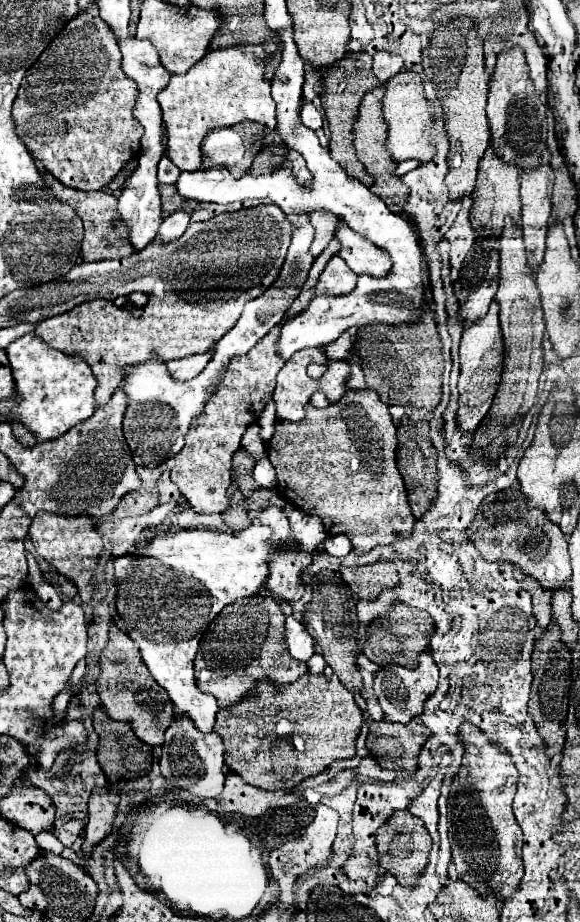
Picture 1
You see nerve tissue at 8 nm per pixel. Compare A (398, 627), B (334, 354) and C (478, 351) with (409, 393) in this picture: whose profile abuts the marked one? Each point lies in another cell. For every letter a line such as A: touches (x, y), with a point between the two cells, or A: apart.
A: apart
B: touches (352, 348)
C: apart

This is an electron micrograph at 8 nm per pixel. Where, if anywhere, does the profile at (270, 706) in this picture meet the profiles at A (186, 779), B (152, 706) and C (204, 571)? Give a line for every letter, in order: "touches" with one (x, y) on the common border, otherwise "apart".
A: touches (223, 749)
B: apart
C: touches (215, 719)

